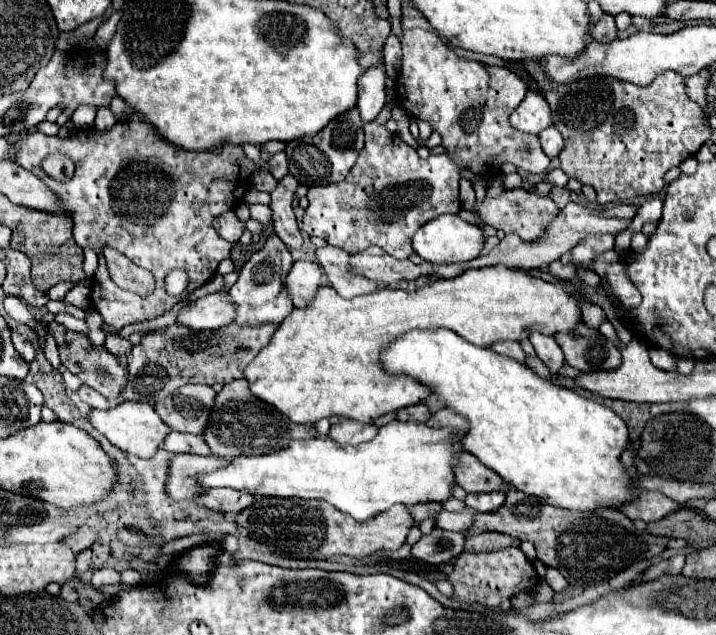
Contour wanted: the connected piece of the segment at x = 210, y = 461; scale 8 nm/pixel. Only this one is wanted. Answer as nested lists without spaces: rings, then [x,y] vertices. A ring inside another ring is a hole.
[[[175,455],[169,463],[165,491],[167,497],[173,501],[185,501],[193,499],[197,493],[203,491],[203,487],[197,485],[195,475],[215,471],[219,467],[227,465],[227,459],[215,457],[215,455]]]

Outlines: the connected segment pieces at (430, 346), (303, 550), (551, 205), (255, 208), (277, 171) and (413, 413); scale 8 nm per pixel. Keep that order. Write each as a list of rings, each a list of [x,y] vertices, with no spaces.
[[[413,329],[381,349],[383,371],[389,375],[407,375],[419,379],[445,409],[467,419],[469,427],[461,435],[463,451],[475,455],[483,465],[491,467],[505,483],[535,495],[549,505],[587,511],[597,507],[617,507],[631,501],[631,477],[621,467],[619,457],[629,441],[627,425],[609,407],[599,405],[573,389],[565,389],[549,379],[539,377],[531,367],[507,355],[499,355],[489,347],[477,347],[449,329]]]
[[[297,497],[255,499],[251,507],[235,517],[235,523],[245,529],[253,541],[265,543],[271,553],[293,559],[329,559],[333,555],[367,557],[381,549],[399,549],[405,543],[407,531],[413,527],[411,513],[405,505],[393,505],[391,509],[359,523],[325,501],[305,501]]]
[[[517,187],[517,189],[505,189],[499,197],[491,199],[491,197],[485,197],[483,201],[477,201],[475,203],[475,213],[479,215],[479,219],[485,223],[485,225],[491,225],[499,231],[503,231],[505,235],[509,233],[517,233],[521,239],[525,241],[533,241],[537,237],[541,237],[543,229],[547,227],[547,223],[559,213],[559,207],[555,205],[555,201],[545,195],[537,195],[529,189],[523,189],[523,187]]]
[[[249,205],[251,217],[257,219],[261,225],[267,225],[271,221],[271,209],[269,205]]]
[[[275,153],[275,155],[271,155],[271,159],[267,161],[267,167],[269,167],[269,171],[271,171],[271,175],[273,175],[275,179],[285,177],[285,175],[287,175],[287,157],[285,157],[285,153]]]
[[[423,403],[403,407],[403,409],[399,409],[395,415],[397,415],[399,421],[415,421],[415,423],[425,423],[425,421],[431,417],[429,409],[427,409]]]

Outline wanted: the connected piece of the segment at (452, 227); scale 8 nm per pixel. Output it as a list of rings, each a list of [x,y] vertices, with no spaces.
[[[443,215],[419,227],[419,231],[413,237],[413,251],[429,263],[465,263],[481,253],[483,241],[483,231],[477,225],[463,221],[459,215]]]

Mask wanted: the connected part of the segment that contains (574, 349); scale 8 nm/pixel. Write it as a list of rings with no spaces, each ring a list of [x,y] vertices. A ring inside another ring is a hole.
[[[579,321],[571,333],[555,333],[555,341],[563,349],[565,361],[583,373],[619,367],[619,349],[597,329],[587,327],[583,321]]]

